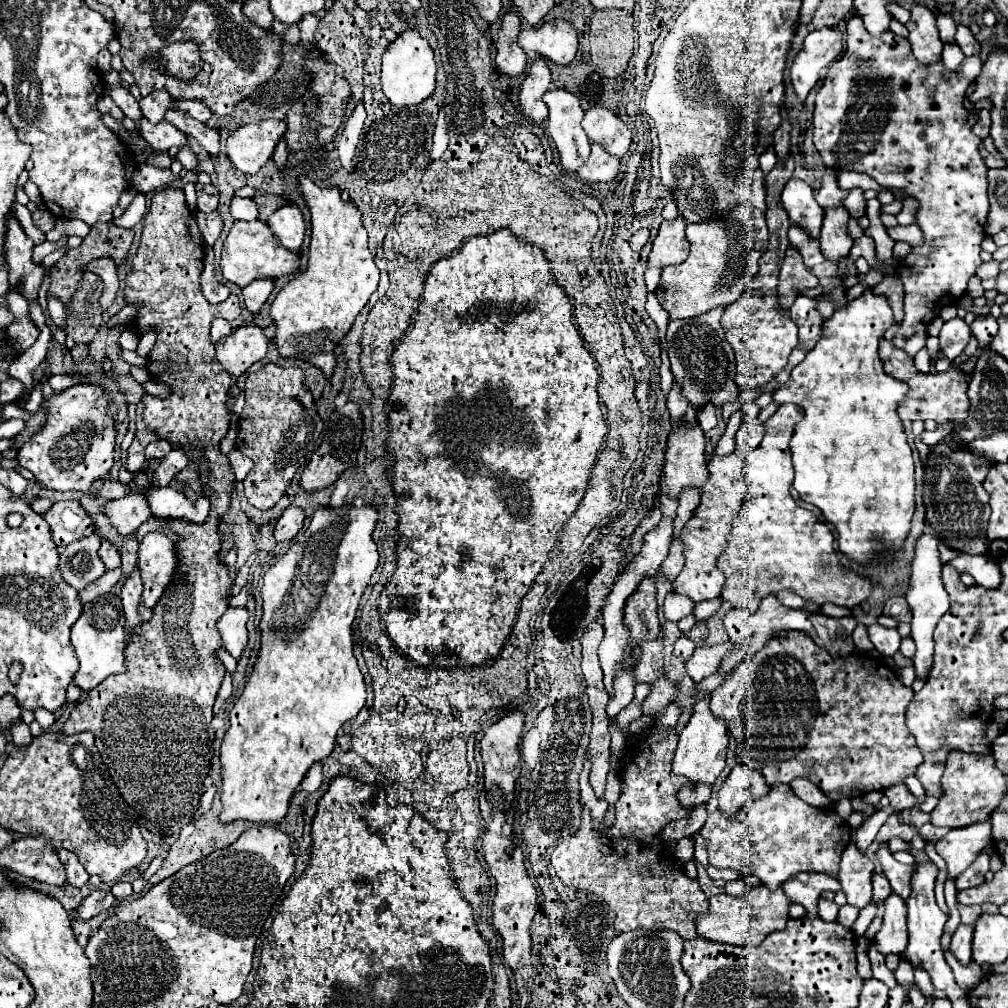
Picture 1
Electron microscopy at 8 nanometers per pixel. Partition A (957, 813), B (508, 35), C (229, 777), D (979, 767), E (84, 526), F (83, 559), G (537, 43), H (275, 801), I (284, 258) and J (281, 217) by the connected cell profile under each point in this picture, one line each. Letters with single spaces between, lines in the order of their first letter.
A D
B
C H
E
F
G
I
J

